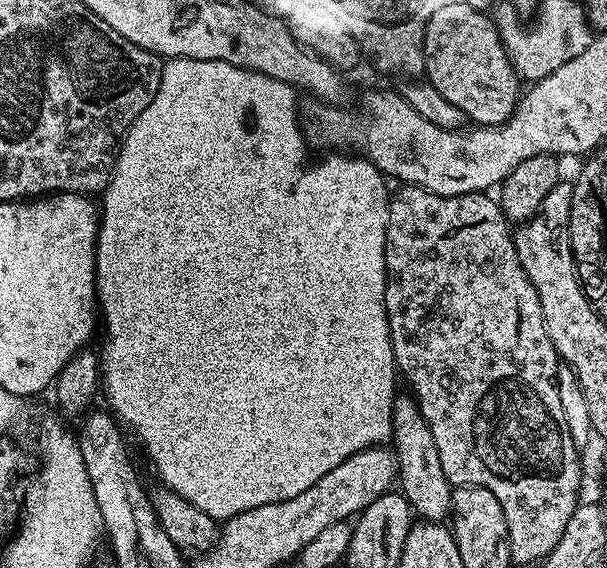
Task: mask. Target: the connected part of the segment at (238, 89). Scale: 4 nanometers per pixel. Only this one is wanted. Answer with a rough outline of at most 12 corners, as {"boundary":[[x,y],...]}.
{"boundary":[[169,62],[99,204],[110,409],[224,522],[391,436],[391,191]]}

